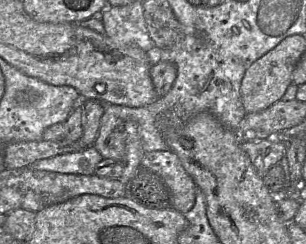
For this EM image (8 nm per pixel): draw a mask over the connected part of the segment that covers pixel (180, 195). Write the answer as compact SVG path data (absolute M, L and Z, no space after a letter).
M172 150L144 152L141 165L163 180L172 208L186 213L194 206L197 186Z

